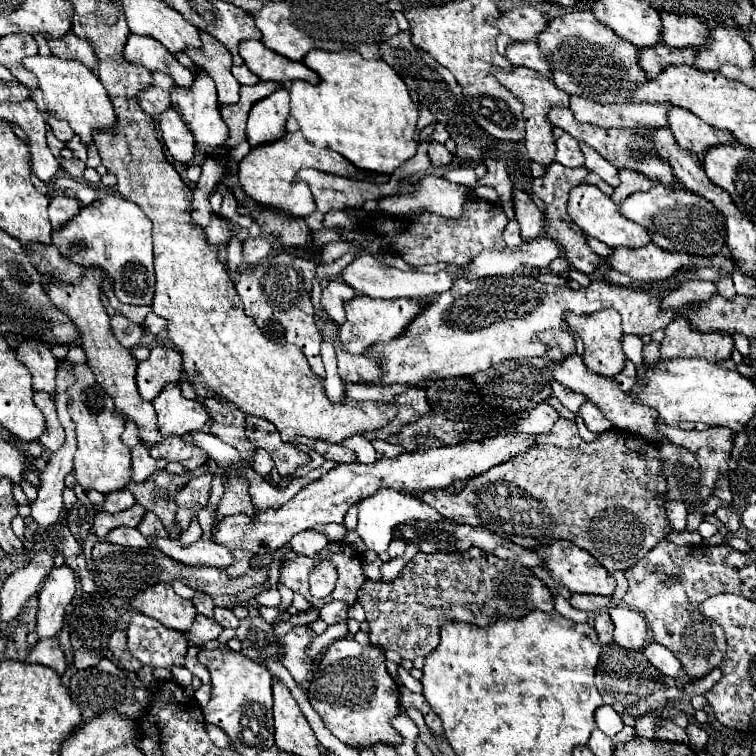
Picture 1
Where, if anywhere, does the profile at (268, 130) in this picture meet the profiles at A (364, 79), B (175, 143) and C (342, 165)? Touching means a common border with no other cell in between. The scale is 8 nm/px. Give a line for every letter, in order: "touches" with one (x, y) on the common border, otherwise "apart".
A: touches (289, 99)
B: apart
C: touches (269, 143)

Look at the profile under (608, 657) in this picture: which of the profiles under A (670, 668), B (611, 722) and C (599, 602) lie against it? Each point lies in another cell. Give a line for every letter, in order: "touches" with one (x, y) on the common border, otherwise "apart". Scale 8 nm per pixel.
A: touches (656, 667)
B: touches (613, 708)
C: apart

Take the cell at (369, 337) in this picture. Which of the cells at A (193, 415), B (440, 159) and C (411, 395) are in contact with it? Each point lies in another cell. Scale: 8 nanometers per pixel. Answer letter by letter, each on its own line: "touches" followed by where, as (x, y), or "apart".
A: apart
B: apart
C: apart

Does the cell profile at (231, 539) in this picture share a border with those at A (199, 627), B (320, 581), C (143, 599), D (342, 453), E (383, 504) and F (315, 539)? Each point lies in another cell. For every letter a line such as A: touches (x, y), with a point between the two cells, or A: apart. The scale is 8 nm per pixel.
A: apart
B: apart
C: apart
D: touches (346, 463)
E: touches (390, 489)
F: touches (298, 534)

